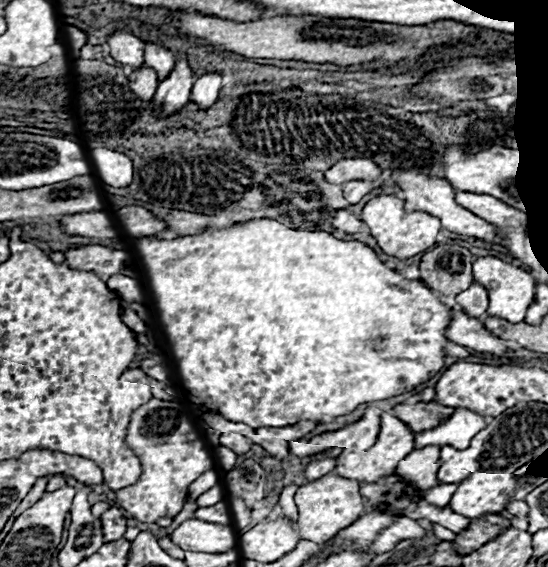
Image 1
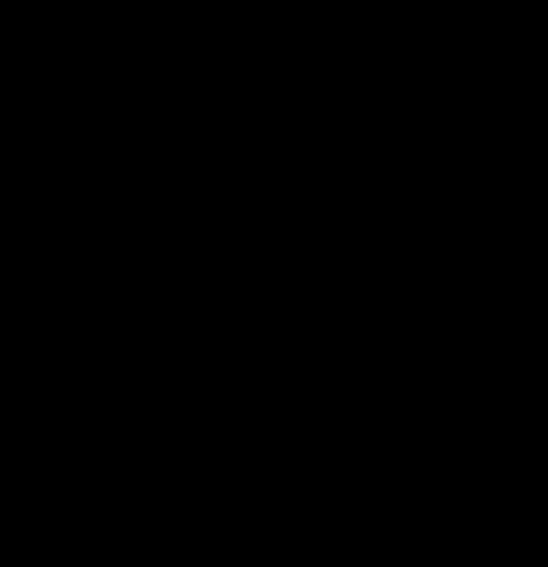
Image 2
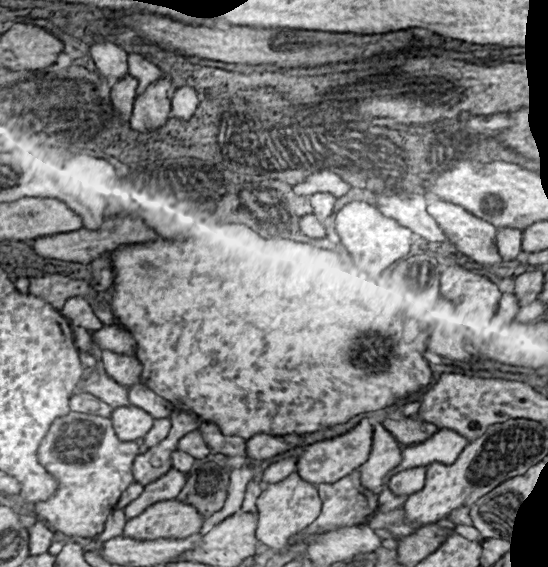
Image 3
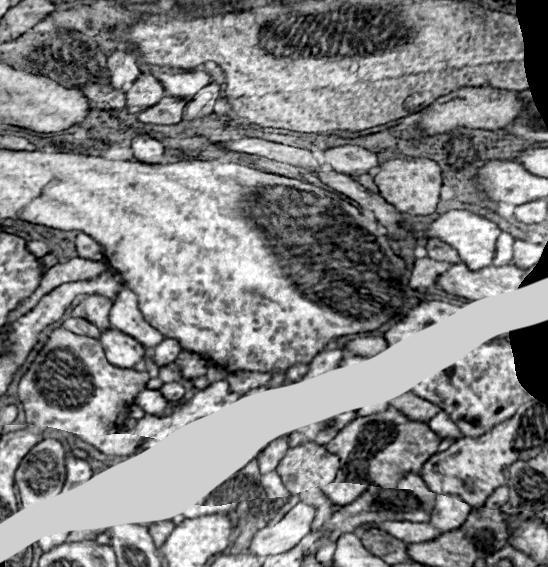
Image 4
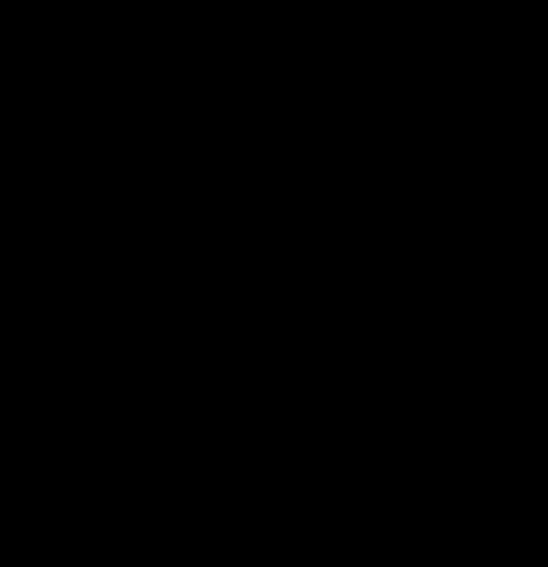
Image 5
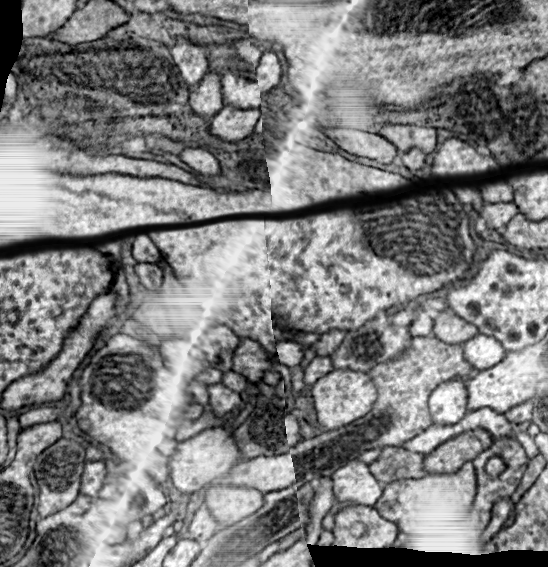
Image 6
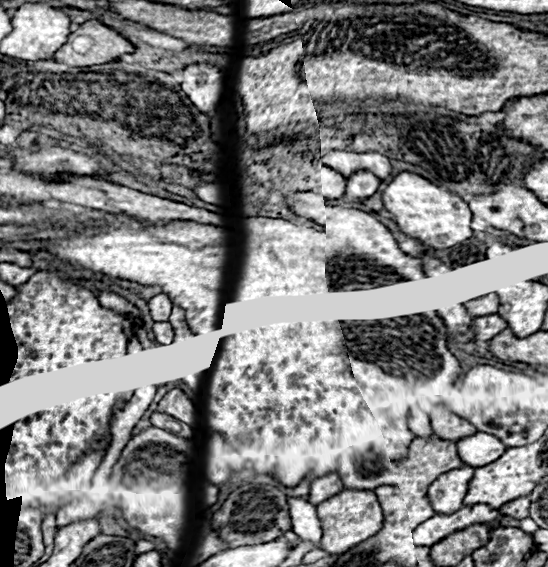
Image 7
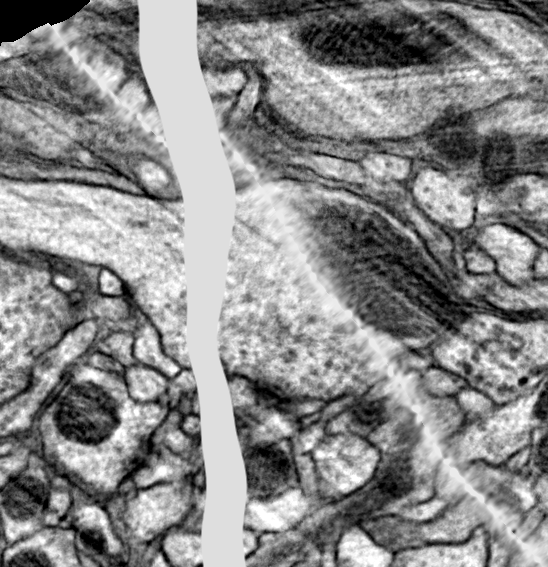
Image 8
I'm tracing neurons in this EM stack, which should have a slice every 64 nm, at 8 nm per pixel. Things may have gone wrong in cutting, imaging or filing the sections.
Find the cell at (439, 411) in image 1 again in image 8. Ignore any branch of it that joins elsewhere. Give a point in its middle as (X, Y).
(442, 382)

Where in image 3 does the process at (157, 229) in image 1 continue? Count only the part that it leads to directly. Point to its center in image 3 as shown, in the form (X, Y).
(83, 246)

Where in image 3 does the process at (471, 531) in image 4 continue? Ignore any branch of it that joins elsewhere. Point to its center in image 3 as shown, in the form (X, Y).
(426, 540)

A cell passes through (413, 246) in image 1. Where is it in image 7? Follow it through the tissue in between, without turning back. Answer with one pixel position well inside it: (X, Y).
(441, 219)

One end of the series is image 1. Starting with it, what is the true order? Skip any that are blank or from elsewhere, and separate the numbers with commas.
1, 3, 7, 6, 8, 4

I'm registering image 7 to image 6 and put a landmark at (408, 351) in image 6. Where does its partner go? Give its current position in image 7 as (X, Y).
(402, 443)

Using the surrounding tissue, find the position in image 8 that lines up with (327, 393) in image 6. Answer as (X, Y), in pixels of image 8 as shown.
(327, 463)

